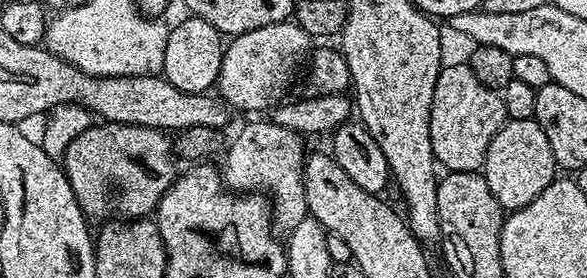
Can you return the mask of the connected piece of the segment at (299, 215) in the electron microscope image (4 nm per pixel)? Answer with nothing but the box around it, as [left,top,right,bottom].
[222,119,309,231]

